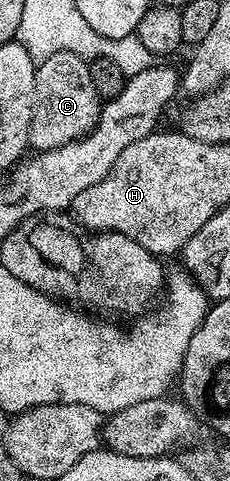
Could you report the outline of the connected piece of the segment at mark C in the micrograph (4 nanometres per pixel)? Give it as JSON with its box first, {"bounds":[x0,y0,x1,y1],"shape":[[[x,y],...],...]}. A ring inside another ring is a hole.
{"bounds":[30,52,101,151],"shape":[[[53,52],[35,71],[35,111],[30,145],[36,151],[56,150],[91,133],[99,119],[101,99],[89,80],[88,59],[73,52]]]}

